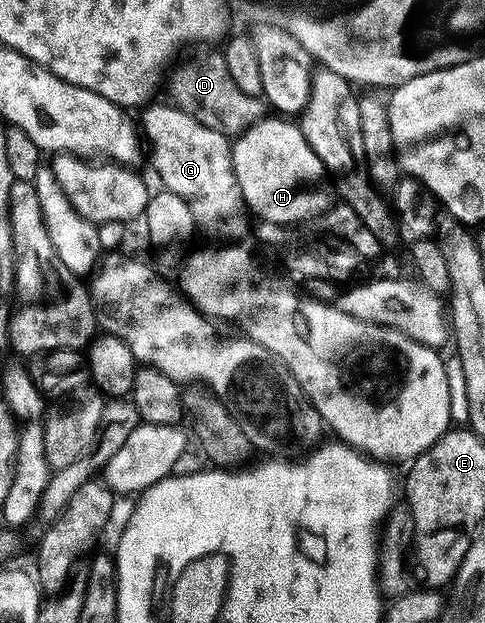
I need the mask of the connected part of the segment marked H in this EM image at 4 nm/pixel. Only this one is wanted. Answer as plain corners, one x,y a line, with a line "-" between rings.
265,116
245,130
231,143
232,171
238,180
238,188
244,197
244,205
257,215
257,219
275,224
283,228
291,222
304,222
307,218
323,215
330,205
330,182
322,160
310,148
304,134
295,121
285,120
280,116

